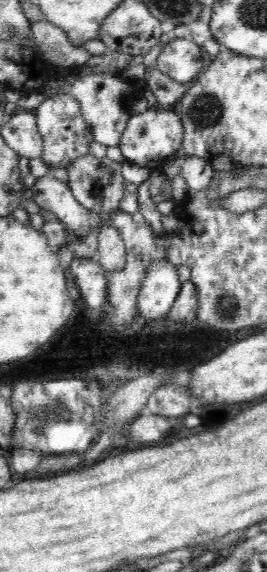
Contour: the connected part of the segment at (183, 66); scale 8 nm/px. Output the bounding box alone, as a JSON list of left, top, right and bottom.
[157,38,203,83]

